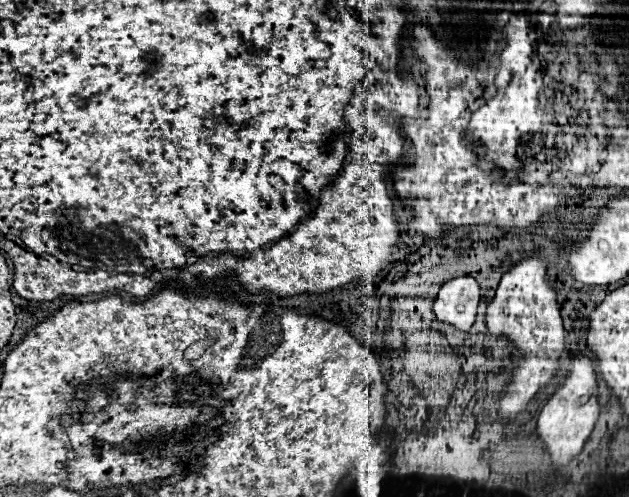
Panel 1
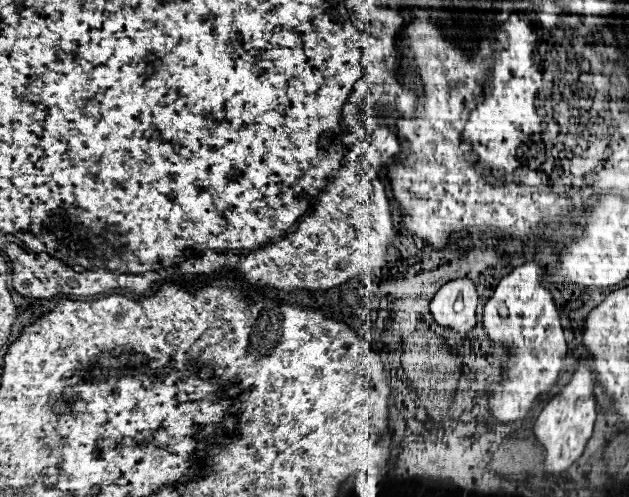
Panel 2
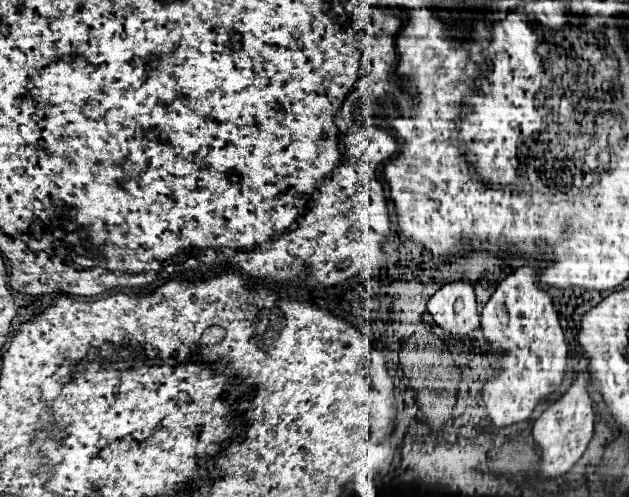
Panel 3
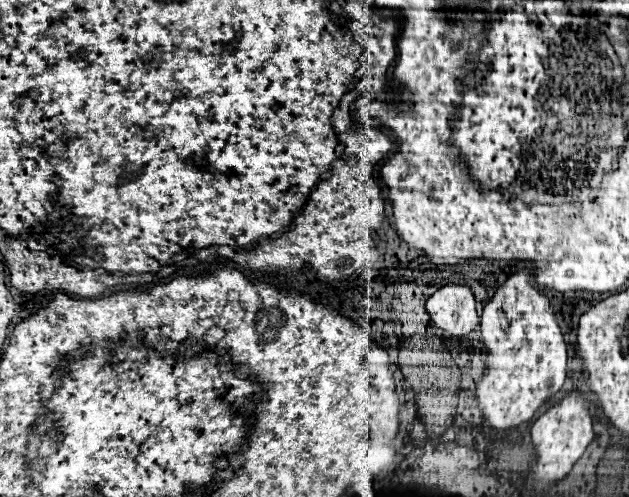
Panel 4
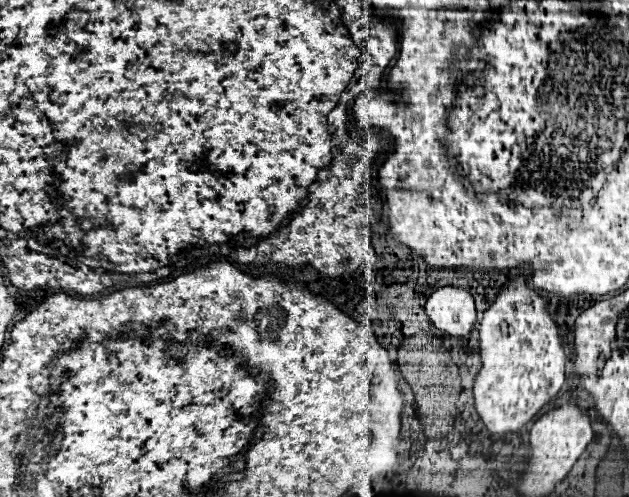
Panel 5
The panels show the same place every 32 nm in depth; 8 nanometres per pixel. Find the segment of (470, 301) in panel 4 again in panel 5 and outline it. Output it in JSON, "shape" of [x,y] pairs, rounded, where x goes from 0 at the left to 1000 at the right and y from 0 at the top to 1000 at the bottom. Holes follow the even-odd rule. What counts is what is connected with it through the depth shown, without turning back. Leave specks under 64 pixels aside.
{"shape":[[[706,575],[684,592],[677,608],[684,648],[715,676],[741,676],[757,652],[754,600],[725,575]]]}

